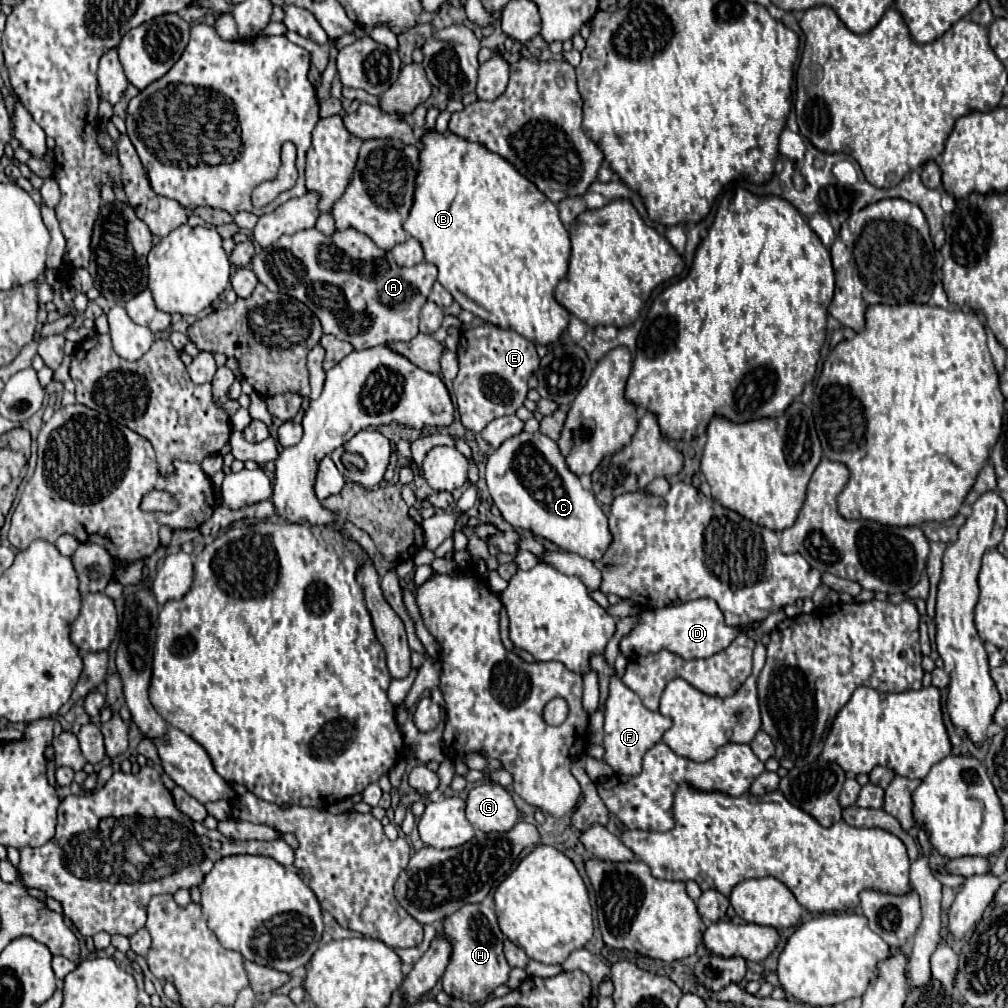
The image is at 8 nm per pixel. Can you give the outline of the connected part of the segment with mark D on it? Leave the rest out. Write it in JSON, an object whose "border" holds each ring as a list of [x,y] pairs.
{"border":[[[700,598],[700,600],[690,600],[678,606],[644,610],[636,626],[620,640],[620,652],[626,658],[644,656],[660,650],[668,650],[680,658],[708,658],[728,648],[728,644],[738,634],[740,634],[738,628],[724,624],[724,616],[714,600]]]}

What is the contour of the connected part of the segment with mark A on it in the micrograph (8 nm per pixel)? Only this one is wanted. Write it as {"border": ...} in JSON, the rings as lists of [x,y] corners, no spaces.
{"border":[[[316,228],[300,230],[294,236],[282,236],[276,244],[262,248],[252,258],[252,270],[268,290],[282,292],[304,302],[318,316],[324,334],[350,342],[356,350],[396,340],[412,340],[419,333],[420,308],[428,300],[432,284],[436,282],[434,264],[420,262],[412,268],[398,266],[390,252],[378,248],[366,234],[356,232],[354,228],[334,232],[332,236],[324,236]]]}

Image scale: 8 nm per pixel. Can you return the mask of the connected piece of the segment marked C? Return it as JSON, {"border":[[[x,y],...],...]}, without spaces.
{"border":[[[520,432],[506,440],[486,462],[486,484],[502,518],[514,528],[524,528],[588,560],[600,560],[612,542],[608,518],[592,492],[584,490],[578,476],[568,472],[556,442],[534,432]]]}

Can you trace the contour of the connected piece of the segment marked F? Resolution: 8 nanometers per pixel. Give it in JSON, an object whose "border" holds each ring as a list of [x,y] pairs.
{"border":[[[612,674],[610,676],[610,696],[606,700],[606,710],[604,710],[604,762],[618,774],[626,776],[638,776],[642,770],[642,758],[644,754],[656,746],[664,732],[672,726],[672,720],[662,716],[660,712],[648,710],[642,700],[622,684],[622,680]]]}

